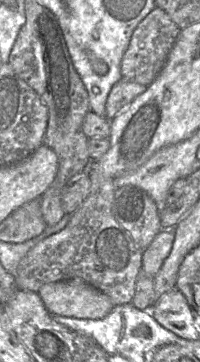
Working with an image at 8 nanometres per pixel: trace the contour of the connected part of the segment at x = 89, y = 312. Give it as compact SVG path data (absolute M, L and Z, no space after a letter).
M80 279L46 283L38 290L50 314L79 319L102 319L115 307L111 299Z

